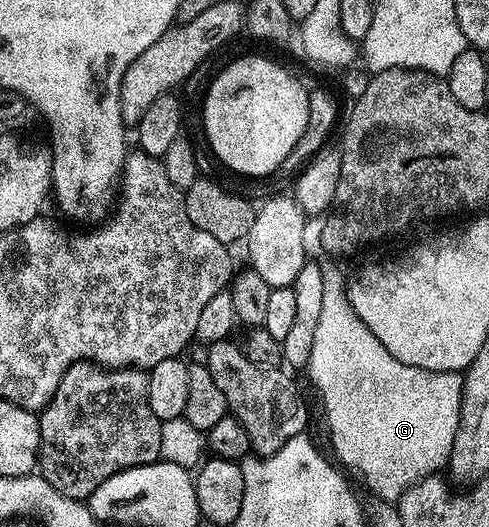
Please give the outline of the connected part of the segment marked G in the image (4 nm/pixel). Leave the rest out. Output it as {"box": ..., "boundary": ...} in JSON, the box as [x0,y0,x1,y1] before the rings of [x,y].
{"box":[302,218,464,502],"boundary":[[[308,218],[302,230],[305,257],[315,258],[314,263],[322,272],[322,314],[318,318],[318,330],[314,330],[314,350],[306,372],[312,375],[324,399],[328,432],[332,435],[332,448],[337,456],[335,459],[345,469],[353,468],[368,483],[373,497],[396,502],[411,484],[418,484],[427,476],[439,473],[447,465],[454,446],[454,434],[458,434],[460,429],[464,377],[459,372],[431,372],[418,366],[406,366],[398,362],[398,358],[394,358],[394,354],[390,354],[390,350],[386,350],[374,334],[370,334],[362,318],[354,314],[354,306],[348,301],[346,279],[336,269],[332,261],[335,259],[325,254],[322,246],[323,225],[323,219]]]}

